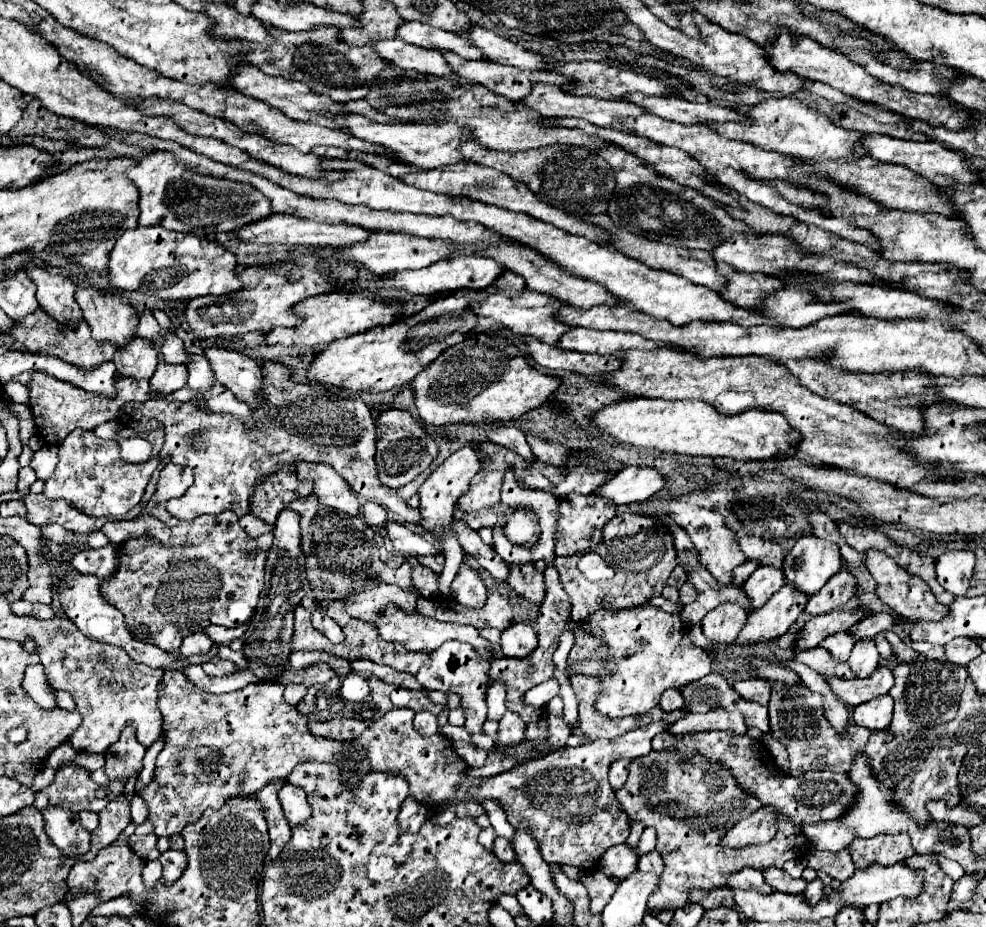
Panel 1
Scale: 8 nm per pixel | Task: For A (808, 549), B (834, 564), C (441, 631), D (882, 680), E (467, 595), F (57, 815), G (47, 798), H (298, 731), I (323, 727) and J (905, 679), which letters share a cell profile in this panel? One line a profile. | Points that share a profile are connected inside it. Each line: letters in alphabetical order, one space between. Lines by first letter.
A B
C
D
E
F
G
H
I
J

